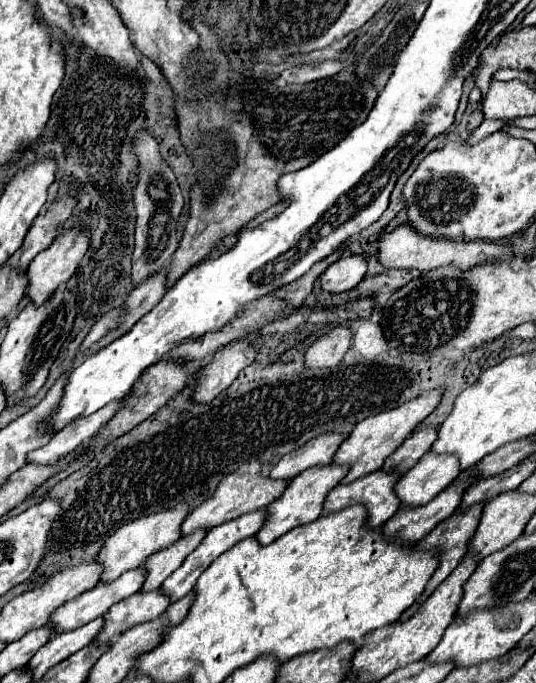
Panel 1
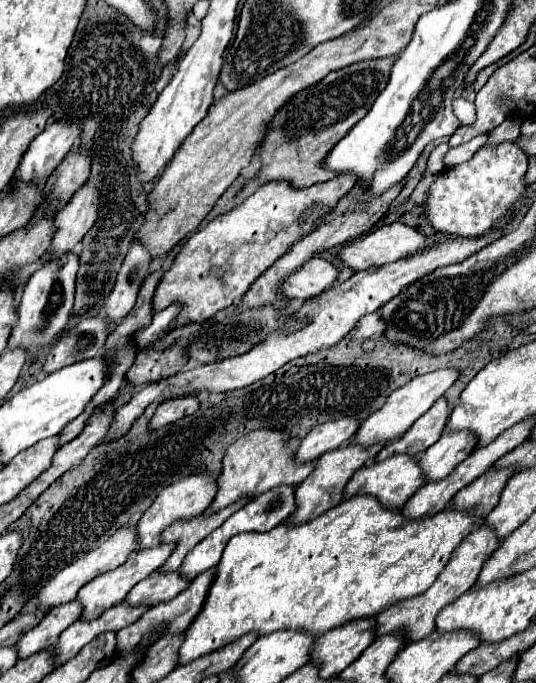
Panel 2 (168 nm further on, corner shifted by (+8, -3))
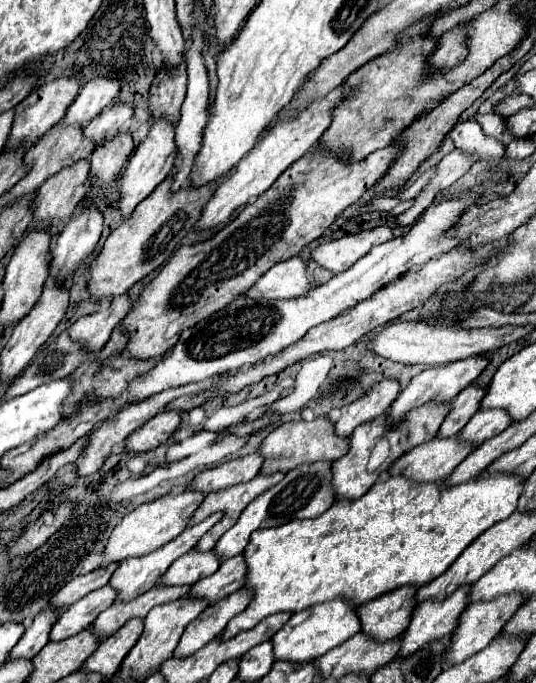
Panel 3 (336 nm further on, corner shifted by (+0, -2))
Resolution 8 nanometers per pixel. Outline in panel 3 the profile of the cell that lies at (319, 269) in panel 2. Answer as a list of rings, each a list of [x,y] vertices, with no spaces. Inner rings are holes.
[[[292,257],[274,265],[262,275],[242,297],[250,299],[294,299],[306,295],[314,287],[314,279],[306,275],[306,263]]]

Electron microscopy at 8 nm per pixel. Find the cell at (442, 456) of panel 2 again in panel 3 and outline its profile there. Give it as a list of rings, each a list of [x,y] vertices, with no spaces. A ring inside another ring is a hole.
[[[480,409],[460,431],[460,439],[482,445],[486,439],[498,435],[510,425],[510,415],[504,409]]]

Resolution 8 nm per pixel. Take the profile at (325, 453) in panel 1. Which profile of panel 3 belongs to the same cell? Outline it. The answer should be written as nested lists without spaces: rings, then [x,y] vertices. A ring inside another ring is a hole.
[[[384,379],[376,383],[364,397],[340,409],[342,415],[340,421],[336,423],[336,433],[340,437],[350,437],[350,433],[358,425],[384,415],[398,397],[398,393],[400,393],[400,383],[396,379]]]

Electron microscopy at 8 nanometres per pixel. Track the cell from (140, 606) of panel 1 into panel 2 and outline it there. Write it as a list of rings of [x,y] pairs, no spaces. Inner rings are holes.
[[[152,572],[146,580],[138,582],[128,592],[124,602],[128,606],[146,606],[146,608],[150,608],[150,606],[156,606],[160,602],[166,602],[166,600],[174,598],[188,584],[190,584],[190,580],[184,580],[178,572],[170,572],[170,574]]]

